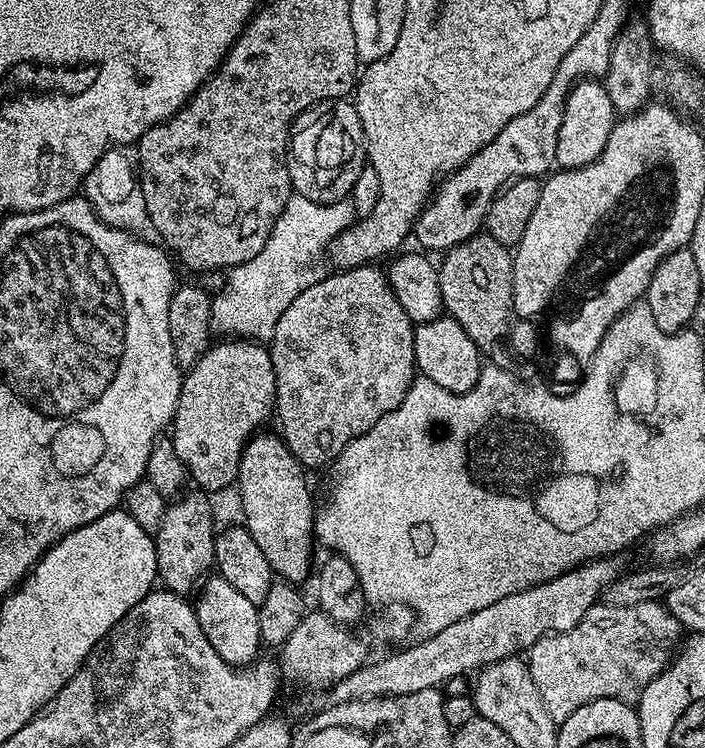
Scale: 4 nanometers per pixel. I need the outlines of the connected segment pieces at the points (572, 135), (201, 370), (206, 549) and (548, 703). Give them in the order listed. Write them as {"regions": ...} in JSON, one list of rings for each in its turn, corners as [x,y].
{"regions":[[[[596,78],[577,80],[568,92],[564,103],[562,122],[558,126],[558,150],[555,167],[560,170],[581,168],[598,158],[606,150],[610,130],[616,125],[618,113],[606,94],[603,83]]],[[[224,338],[219,342],[221,344],[213,343],[204,351],[202,358],[198,358],[198,362],[194,362],[194,366],[183,373],[180,382],[180,393],[178,394],[178,406],[176,407],[176,412],[172,416],[170,425],[170,439],[172,445],[174,446],[174,450],[178,450],[178,458],[182,458],[184,468],[188,472],[191,483],[196,483],[193,485],[195,485],[197,489],[203,490],[208,494],[222,491],[227,484],[235,485],[237,483],[240,475],[240,459],[244,453],[245,444],[252,439],[257,430],[263,429],[260,427],[267,422],[268,416],[270,420],[276,407],[276,375],[274,374],[274,362],[272,361],[271,351],[269,351],[263,343],[243,338]]],[[[191,491],[177,495],[169,503],[162,518],[162,526],[158,526],[154,534],[159,583],[167,591],[181,594],[189,594],[188,592],[192,591],[195,593],[205,577],[213,571],[216,563],[218,528],[215,528],[216,520],[212,517],[212,504],[208,501],[211,499],[203,491]]],[[[647,600],[638,602],[638,606],[610,606],[597,602],[589,612],[574,626],[574,630],[553,632],[544,636],[526,653],[526,663],[530,670],[530,678],[534,678],[534,686],[538,686],[538,694],[542,694],[542,702],[550,713],[550,718],[559,726],[584,704],[602,698],[639,701],[640,695],[655,676],[659,676],[668,667],[681,643],[682,627],[678,618],[665,607],[661,601]]]]}

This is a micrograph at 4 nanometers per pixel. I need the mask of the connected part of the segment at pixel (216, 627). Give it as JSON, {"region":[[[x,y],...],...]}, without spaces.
{"region":[[[218,574],[209,575],[203,581],[196,598],[194,607],[198,626],[202,626],[202,634],[210,638],[210,646],[214,646],[214,650],[218,650],[218,655],[226,662],[237,666],[251,665],[261,655],[260,648],[262,649],[258,630],[259,607],[250,602],[250,598],[234,590],[234,586],[230,586],[230,582]]]}

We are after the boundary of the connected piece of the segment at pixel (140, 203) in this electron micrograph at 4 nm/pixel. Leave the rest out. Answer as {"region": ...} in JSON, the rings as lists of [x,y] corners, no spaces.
{"region":[[[113,146],[94,162],[90,174],[86,174],[82,185],[84,199],[92,203],[92,208],[106,221],[111,228],[121,228],[124,232],[131,232],[133,236],[146,241],[148,244],[160,240],[158,230],[150,222],[150,214],[146,210],[146,198],[142,194],[138,164],[127,151]]]}

